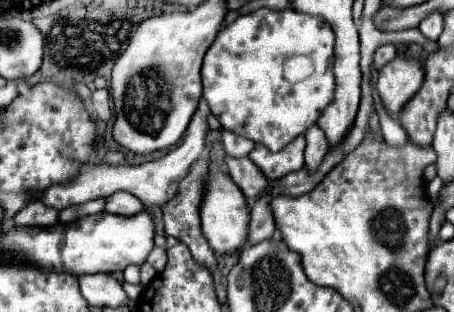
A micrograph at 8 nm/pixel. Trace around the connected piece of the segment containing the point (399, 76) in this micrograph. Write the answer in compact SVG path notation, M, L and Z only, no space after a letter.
M396 56L386 68L380 70L376 92L380 96L382 108L392 116L398 118L404 104L420 90L424 74L416 60L406 56Z

